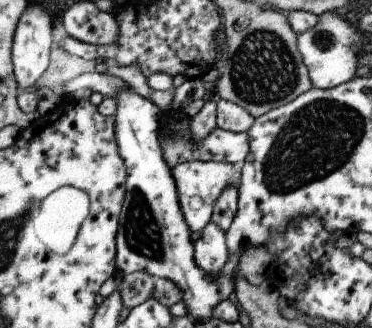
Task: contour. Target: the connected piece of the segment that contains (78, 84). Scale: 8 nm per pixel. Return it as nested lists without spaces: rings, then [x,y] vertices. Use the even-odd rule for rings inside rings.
[[[88,72],[79,78],[69,81],[64,88],[64,94],[80,94],[82,91],[91,89],[93,93],[99,93],[112,99],[117,97],[119,89],[132,89],[121,78],[97,72]]]

